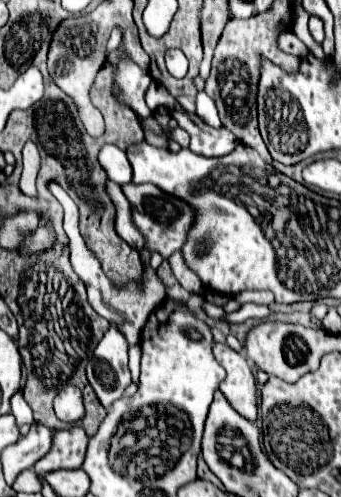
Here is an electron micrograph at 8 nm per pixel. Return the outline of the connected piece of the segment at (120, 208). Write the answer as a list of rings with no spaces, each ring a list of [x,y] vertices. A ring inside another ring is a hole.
[[[107,182],[107,192],[111,194],[111,200],[117,208],[117,232],[119,236],[129,242],[135,250],[141,250],[143,244],[145,244],[145,236],[139,232],[139,228],[133,224],[133,218],[131,218],[131,204],[127,202],[127,196],[123,194],[121,186],[115,184],[115,182]]]

